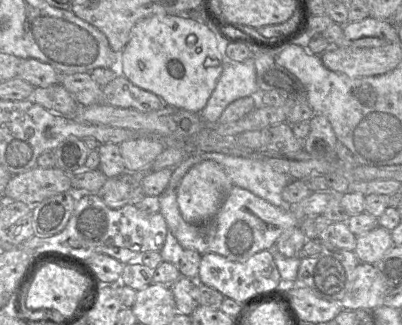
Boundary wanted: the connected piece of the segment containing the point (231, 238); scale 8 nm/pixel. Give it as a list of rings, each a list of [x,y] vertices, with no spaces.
[[[238,186],[229,190],[217,214],[203,224],[190,224],[183,219],[177,203],[176,190],[167,187],[159,196],[159,202],[159,212],[164,217],[169,232],[185,250],[195,250],[201,255],[216,253],[231,261],[245,261],[260,251],[274,249],[283,232],[299,227],[299,221],[289,210],[272,205]]]

